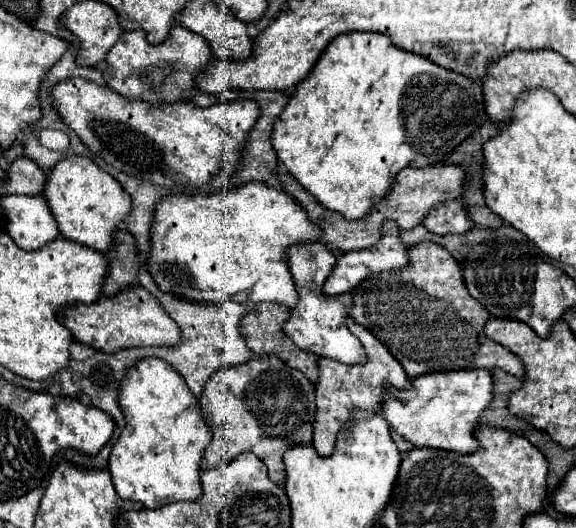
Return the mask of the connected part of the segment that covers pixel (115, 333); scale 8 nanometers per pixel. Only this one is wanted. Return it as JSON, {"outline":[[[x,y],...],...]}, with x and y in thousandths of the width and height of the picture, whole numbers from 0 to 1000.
{"outline":[[[229,540],[201,563],[170,563],[170,570],[146,578],[125,578],[104,593],[108,616],[125,631],[128,646],[156,653],[160,661],[198,669],[215,657],[257,657],[257,653],[309,653],[313,623],[274,578],[274,570],[243,540]]]}

